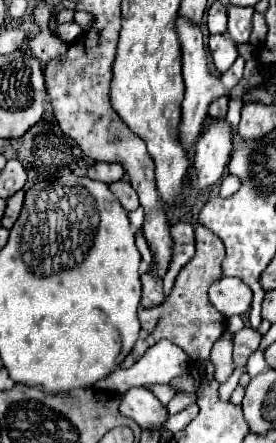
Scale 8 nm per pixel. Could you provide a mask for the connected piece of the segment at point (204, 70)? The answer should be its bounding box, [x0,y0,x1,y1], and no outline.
[177,17,243,151]

